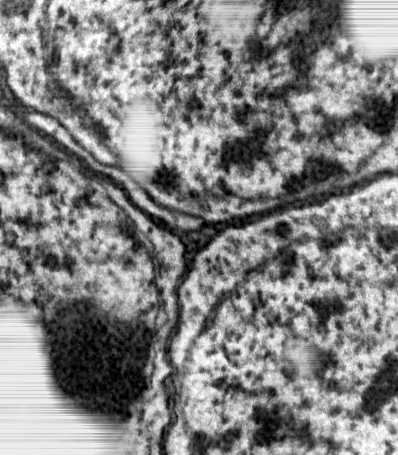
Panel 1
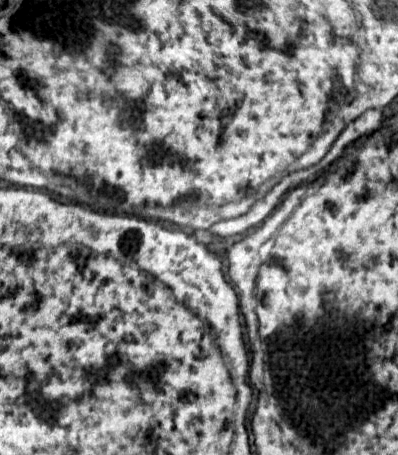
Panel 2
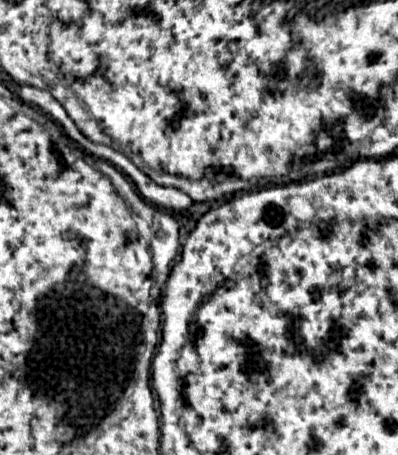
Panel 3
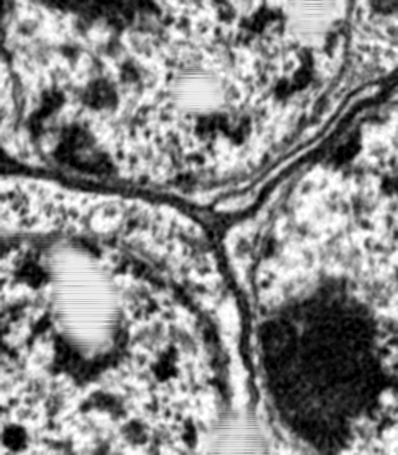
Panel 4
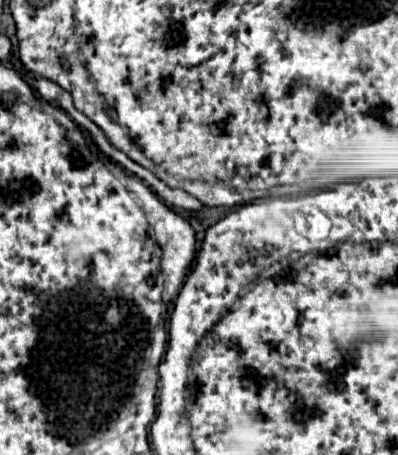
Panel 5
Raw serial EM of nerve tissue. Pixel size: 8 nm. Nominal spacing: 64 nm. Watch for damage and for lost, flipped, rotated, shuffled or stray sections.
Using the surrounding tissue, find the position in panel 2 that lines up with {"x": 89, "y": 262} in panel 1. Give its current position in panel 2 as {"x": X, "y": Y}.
{"x": 325, "y": 268}

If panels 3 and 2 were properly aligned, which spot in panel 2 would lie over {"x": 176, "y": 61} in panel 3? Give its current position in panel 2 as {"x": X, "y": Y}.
{"x": 225, "y": 86}

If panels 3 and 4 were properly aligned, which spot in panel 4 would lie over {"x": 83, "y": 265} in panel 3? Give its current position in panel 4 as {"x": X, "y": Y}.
{"x": 326, "y": 278}

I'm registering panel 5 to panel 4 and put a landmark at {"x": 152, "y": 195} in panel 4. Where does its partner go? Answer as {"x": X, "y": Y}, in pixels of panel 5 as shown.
{"x": 266, "y": 199}

